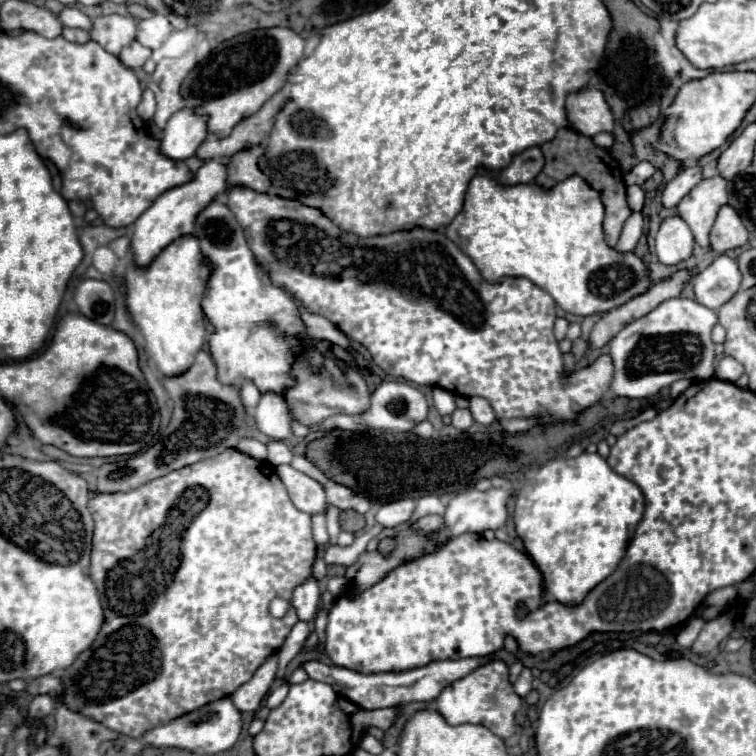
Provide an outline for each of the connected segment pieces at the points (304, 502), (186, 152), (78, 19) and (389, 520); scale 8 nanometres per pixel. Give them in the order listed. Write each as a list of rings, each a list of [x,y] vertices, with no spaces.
[[[276,466],[276,474],[280,476],[282,484],[286,486],[290,500],[294,506],[310,516],[322,514],[326,510],[326,494],[324,488],[310,476],[294,470],[292,466]]]
[[[180,110],[162,130],[158,152],[170,160],[186,160],[194,156],[196,148],[202,144],[202,140],[206,140],[206,136],[206,116],[194,114],[192,110]]]
[[[66,6],[62,12],[60,12],[60,22],[68,28],[82,28],[86,32],[90,32],[90,24],[92,24],[92,18],[88,18],[84,12],[80,12],[78,8],[72,8],[72,6]]]
[[[412,498],[384,504],[378,510],[378,514],[376,514],[376,522],[380,526],[384,526],[384,528],[396,528],[396,526],[400,526],[400,524],[404,524],[404,522],[410,520],[414,506],[416,506],[416,502]]]

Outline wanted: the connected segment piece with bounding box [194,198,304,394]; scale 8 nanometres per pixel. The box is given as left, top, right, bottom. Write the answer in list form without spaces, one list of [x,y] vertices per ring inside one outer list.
[[[214,198],[198,216],[194,226],[194,236],[200,242],[204,264],[210,268],[210,280],[202,294],[202,310],[216,328],[216,332],[210,336],[210,354],[218,366],[218,380],[226,384],[234,384],[238,378],[250,378],[260,392],[274,390],[278,394],[284,392],[286,386],[294,384],[294,378],[288,374],[290,366],[294,362],[294,356],[300,352],[302,340],[300,334],[304,334],[304,324],[298,316],[298,306],[288,298],[288,294],[282,288],[272,286],[266,272],[262,272],[262,266],[256,262],[254,254],[250,252],[242,226],[238,220],[234,220],[234,214],[226,204],[222,204],[222,198]]]

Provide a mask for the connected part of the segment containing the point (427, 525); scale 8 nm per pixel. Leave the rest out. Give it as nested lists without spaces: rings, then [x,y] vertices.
[[[424,516],[416,522],[416,528],[426,530],[426,532],[438,530],[438,528],[442,528],[442,516]]]

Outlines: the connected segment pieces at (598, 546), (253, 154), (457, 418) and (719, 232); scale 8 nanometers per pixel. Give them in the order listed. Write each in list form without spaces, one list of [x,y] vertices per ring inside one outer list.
[[[584,452],[576,458],[552,460],[534,474],[530,484],[516,498],[514,524],[526,552],[542,572],[544,590],[550,592],[552,598],[560,604],[578,606],[588,596],[588,592],[606,576],[610,576],[620,564],[632,540],[632,530],[636,530],[642,514],[644,496],[640,488],[624,476],[618,476],[602,456]]]
[[[254,148],[254,150],[242,150],[238,154],[234,154],[226,168],[228,168],[228,178],[226,182],[230,184],[228,190],[232,186],[246,186],[254,192],[266,192],[270,182],[268,178],[262,174],[262,170],[258,168],[258,156],[262,154],[262,148]]]
[[[456,410],[454,414],[452,414],[452,426],[456,428],[456,430],[460,430],[462,434],[466,434],[470,428],[472,428],[472,424],[474,424],[474,420],[472,420],[472,414],[470,414],[470,410]]]
[[[722,206],[716,216],[716,222],[710,230],[710,248],[716,250],[718,254],[722,254],[726,250],[744,246],[746,242],[748,242],[748,232],[742,226],[734,208]]]

